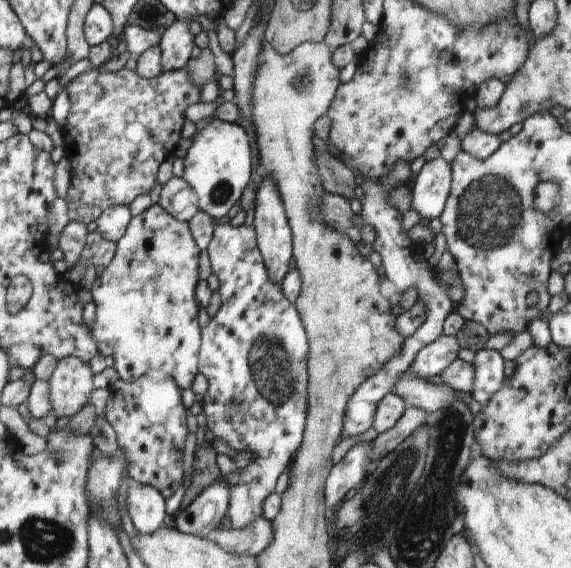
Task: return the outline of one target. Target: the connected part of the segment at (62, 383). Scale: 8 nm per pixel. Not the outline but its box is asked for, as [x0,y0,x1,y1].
[50,356,92,416]

